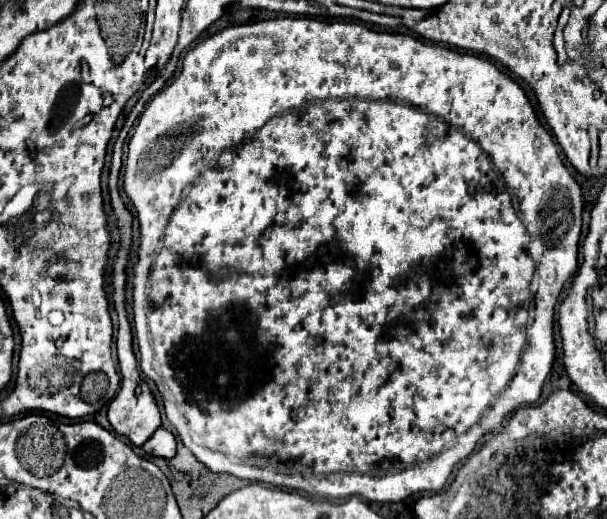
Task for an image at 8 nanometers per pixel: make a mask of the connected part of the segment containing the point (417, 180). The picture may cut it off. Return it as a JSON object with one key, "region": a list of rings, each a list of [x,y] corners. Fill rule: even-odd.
{"region":[[[285,16],[249,23],[249,25],[227,27],[201,41],[197,47],[193,47],[183,59],[181,75],[163,91],[159,91],[141,113],[127,149],[123,191],[133,203],[139,219],[139,253],[137,253],[139,261],[133,265],[133,275],[135,275],[133,310],[135,333],[141,353],[139,359],[141,371],[147,377],[151,377],[155,383],[157,383],[157,375],[161,375],[157,388],[159,387],[161,391],[167,419],[177,429],[183,445],[189,447],[193,455],[213,473],[229,473],[239,479],[263,481],[281,489],[305,491],[311,499],[339,501],[351,495],[361,495],[363,499],[375,503],[397,503],[415,493],[441,491],[455,465],[461,463],[465,457],[469,457],[475,451],[477,443],[487,433],[501,431],[507,415],[511,415],[515,409],[523,405],[533,405],[541,397],[541,387],[555,359],[553,307],[557,305],[565,283],[571,279],[571,275],[577,269],[577,243],[581,235],[583,191],[569,173],[569,169],[565,167],[565,163],[561,161],[553,137],[537,119],[537,113],[523,87],[517,81],[513,81],[509,75],[505,75],[501,69],[497,69],[497,65],[487,57],[459,53],[435,43],[425,43],[409,33],[373,31],[361,23],[329,22],[310,17]],[[333,97],[361,97],[363,101],[333,99]],[[373,99],[403,99],[415,107],[401,105],[395,101],[373,101]],[[518,209],[521,211],[523,221],[529,225],[530,237],[525,225],[519,219]],[[465,255],[471,255],[475,259],[475,269],[471,269],[457,283],[457,279],[449,275],[449,267],[453,267],[457,259],[465,259]],[[525,327],[527,347],[523,351],[523,361],[519,363],[521,349],[525,345],[523,343]]]}

